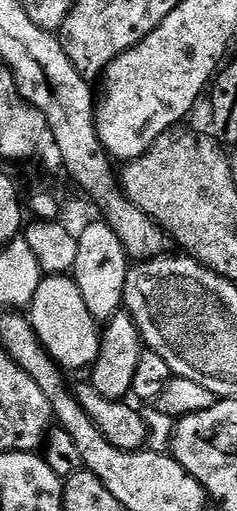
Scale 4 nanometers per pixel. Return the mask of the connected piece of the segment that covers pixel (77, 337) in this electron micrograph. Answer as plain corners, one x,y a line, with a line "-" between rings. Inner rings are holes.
43,275
40,286
34,295
34,301
28,305
30,325
36,330
44,350
64,370
71,373
81,368
93,369
98,361
102,332
99,321
88,314
88,306
84,302
84,294
80,294
80,286
69,275

